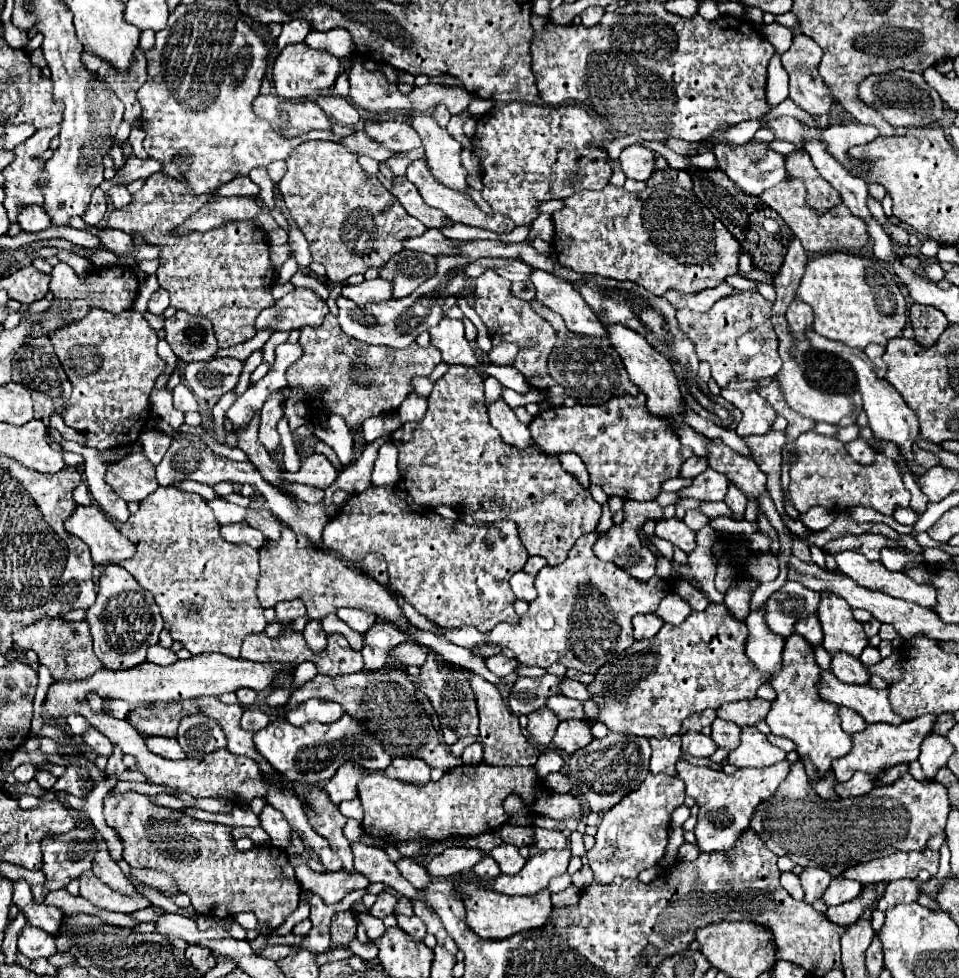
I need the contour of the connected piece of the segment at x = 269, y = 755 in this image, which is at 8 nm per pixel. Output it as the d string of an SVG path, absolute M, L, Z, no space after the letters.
M344 714L334 724L308 722L300 728L292 726L286 720L270 722L266 728L254 734L254 746L262 754L262 758L286 780L300 784L320 784L334 776L334 772L342 766L344 760L356 760L368 770L384 770L392 758L380 748L380 744L348 714Z

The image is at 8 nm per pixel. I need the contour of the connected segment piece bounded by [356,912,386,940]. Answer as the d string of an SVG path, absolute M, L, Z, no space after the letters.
M358 912L358 922L364 926L364 930L366 930L366 936L370 938L370 940L376 940L378 936L382 936L382 932L386 930L386 926L382 924L382 920L378 920L376 916L370 916L368 912Z

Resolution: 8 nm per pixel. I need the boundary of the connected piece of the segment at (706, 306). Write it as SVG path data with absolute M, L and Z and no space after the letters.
M720 284L716 288L706 288L706 292L696 292L696 294L682 294L682 292L670 290L662 298L666 298L674 308L688 308L694 312L706 312L706 310L710 310L710 306L716 300L720 300L732 292L734 292L732 286Z

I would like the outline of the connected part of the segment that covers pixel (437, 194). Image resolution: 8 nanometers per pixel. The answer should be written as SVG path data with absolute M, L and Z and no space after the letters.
M424 158L414 160L408 166L406 178L416 184L418 192L422 194L422 198L428 206L442 210L454 222L468 224L474 228L486 228L486 230L492 230L498 234L514 230L514 222L510 222L510 218L506 218L502 214L488 216L474 204L472 198L466 198L460 192L454 192L454 190L438 184L438 180L434 180Z

